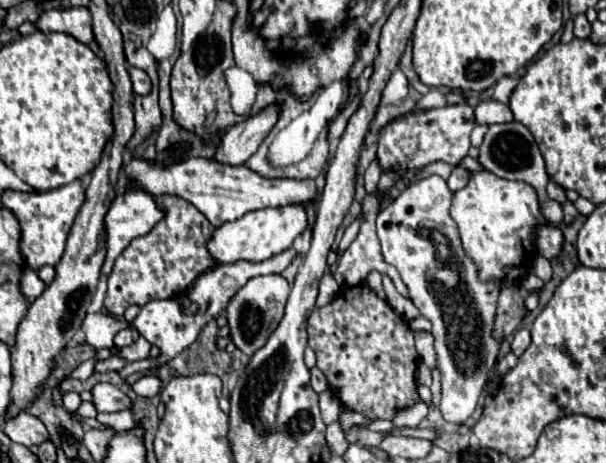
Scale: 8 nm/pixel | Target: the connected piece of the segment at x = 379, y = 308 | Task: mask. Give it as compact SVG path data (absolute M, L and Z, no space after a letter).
M358 284L342 292L330 304L314 308L308 318L308 344L316 352L316 366L324 372L332 392L350 412L360 412L368 420L392 420L398 410L414 406L420 402L414 372L418 366L418 354L414 348L414 338L410 326L400 318L386 300L378 298L368 284Z

